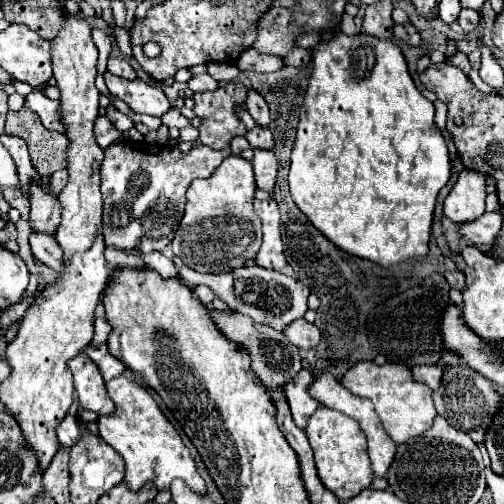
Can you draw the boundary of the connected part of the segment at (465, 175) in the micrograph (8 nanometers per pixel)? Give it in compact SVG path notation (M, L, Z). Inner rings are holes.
M463 169L443 203L445 217L449 217L455 223L477 219L485 211L485 197L487 197L485 175Z

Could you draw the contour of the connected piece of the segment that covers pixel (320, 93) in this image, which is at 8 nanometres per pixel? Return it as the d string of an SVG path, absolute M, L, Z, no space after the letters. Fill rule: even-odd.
M339 29L335 33L303 33L303 37L299 37L299 41L295 41L301 49L307 49L311 53L311 63L313 63L313 71L307 83L307 93L305 93L305 101L301 107L301 117L299 117L299 127L297 127L297 139L293 145L293 153L291 153L291 167L289 167L289 191L293 201L299 205L299 209L309 217L309 221L335 245L339 245L343 251L375 261L383 267L401 263L405 259L411 257L423 257L427 255L427 245L429 245L429 235L431 235L431 221L433 221L433 207L435 207L435 199L437 193L441 191L441 187L449 181L451 177L451 163L449 163L449 151L445 145L445 139L441 135L441 131L435 127L433 123L433 115L435 115L435 107L429 99L425 99L419 89L415 87L409 69L407 69L407 61L399 49L399 45L395 45L393 41L377 41L377 37L369 37L367 33L359 33L359 35L345 35Z

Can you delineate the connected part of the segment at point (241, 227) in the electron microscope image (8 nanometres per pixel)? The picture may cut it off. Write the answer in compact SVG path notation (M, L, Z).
M231 155L227 157L217 171L207 179L195 179L187 189L187 203L185 203L185 215L181 219L181 225L173 239L173 253L183 259L183 263L199 273L225 273L227 269L241 269L251 259L255 259L255 253L259 253L259 245L263 243L263 231L261 221L253 211L253 199L255 199L255 179L253 179L253 167L243 157Z

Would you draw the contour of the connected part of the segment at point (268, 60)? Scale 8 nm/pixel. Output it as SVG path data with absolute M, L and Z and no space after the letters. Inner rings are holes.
M245 49L235 65L239 67L239 71L257 71L257 73L273 73L283 67L279 57L263 55L257 53L255 49Z

